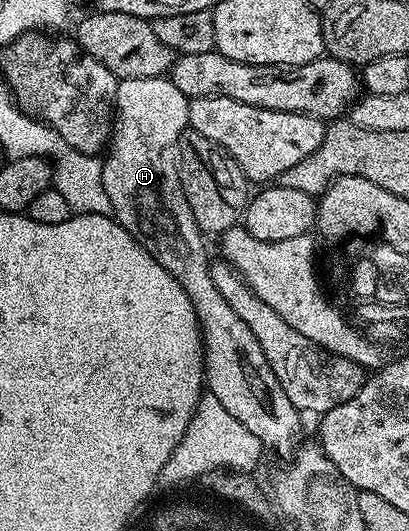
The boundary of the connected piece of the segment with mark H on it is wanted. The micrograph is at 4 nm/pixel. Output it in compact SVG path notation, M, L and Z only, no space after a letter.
M166 76L119 81L115 92L113 132L109 148L102 158L105 191L109 195L111 212L119 225L137 237L139 244L151 252L153 259L157 259L157 263L161 263L161 267L165 267L165 271L169 271L177 279L177 283L181 283L185 295L189 295L203 336L203 376L206 392L214 395L220 401L221 407L229 411L229 415L245 423L245 427L249 427L249 431L253 431L253 435L257 435L257 439L263 442L266 450L273 449L285 459L300 444L300 410L295 409L293 403L289 403L289 395L281 391L281 383L277 383L277 375L273 375L269 359L265 359L265 351L261 351L261 343L257 343L253 331L249 331L248 325L236 315L233 307L229 307L229 303L221 299L221 291L213 287L209 256L207 257L207 249L203 246L205 235L197 227L197 219L193 219L193 211L189 211L189 203L181 187L177 150L179 137L189 125L188 104L189 99L181 95L181 91L177 91L177 87L173 87L173 83Z

